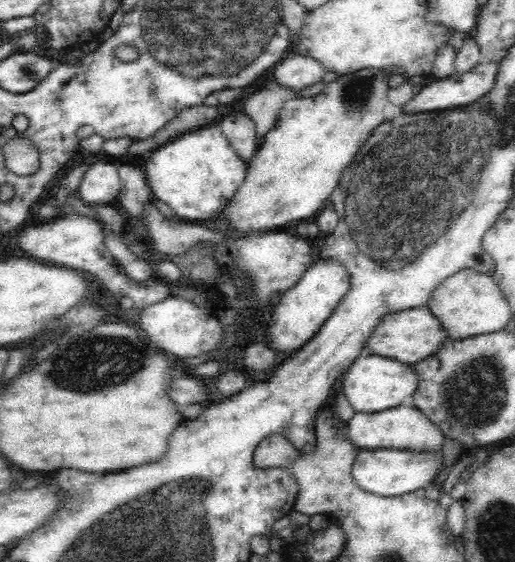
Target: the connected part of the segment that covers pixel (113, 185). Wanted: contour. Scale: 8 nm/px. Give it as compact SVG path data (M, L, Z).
M97 161L84 173L76 196L88 204L110 203L120 192L119 178L116 165L111 162Z

